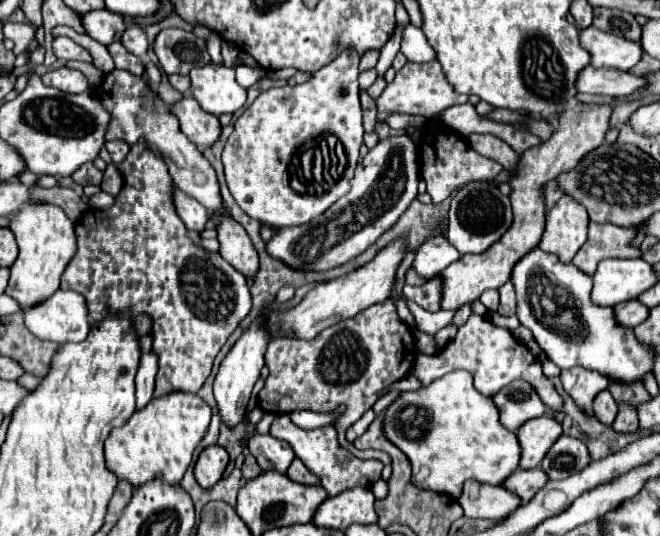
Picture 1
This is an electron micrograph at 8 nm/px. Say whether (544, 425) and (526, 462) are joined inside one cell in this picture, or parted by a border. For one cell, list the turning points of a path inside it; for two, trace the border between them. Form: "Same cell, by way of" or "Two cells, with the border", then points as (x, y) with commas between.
Same cell, by way of (526, 461)

